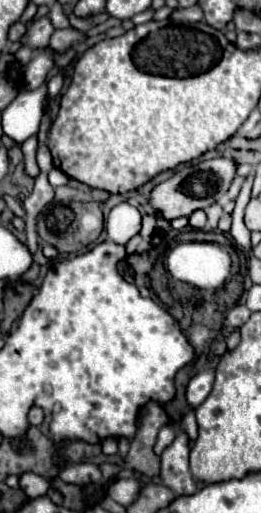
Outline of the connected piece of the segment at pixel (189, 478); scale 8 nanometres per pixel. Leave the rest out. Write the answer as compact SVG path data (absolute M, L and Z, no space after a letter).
M182 430L176 440L162 452L162 484L172 488L178 496L182 494L194 494L198 490L198 484L190 472L188 466L188 454L190 454L190 438Z

